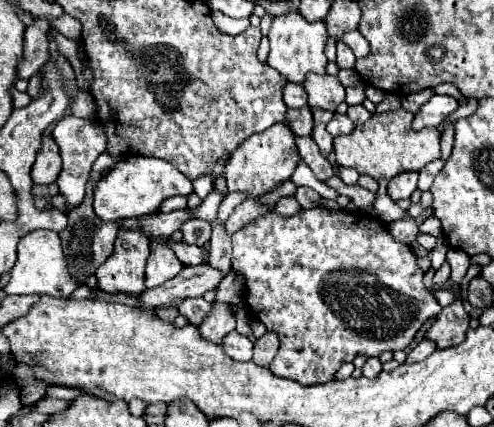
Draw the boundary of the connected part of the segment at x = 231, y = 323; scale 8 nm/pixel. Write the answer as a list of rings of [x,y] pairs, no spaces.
[[[214,303],[214,311],[200,325],[200,335],[216,345],[222,345],[222,339],[236,329],[236,319],[232,315],[232,307],[226,303]]]

